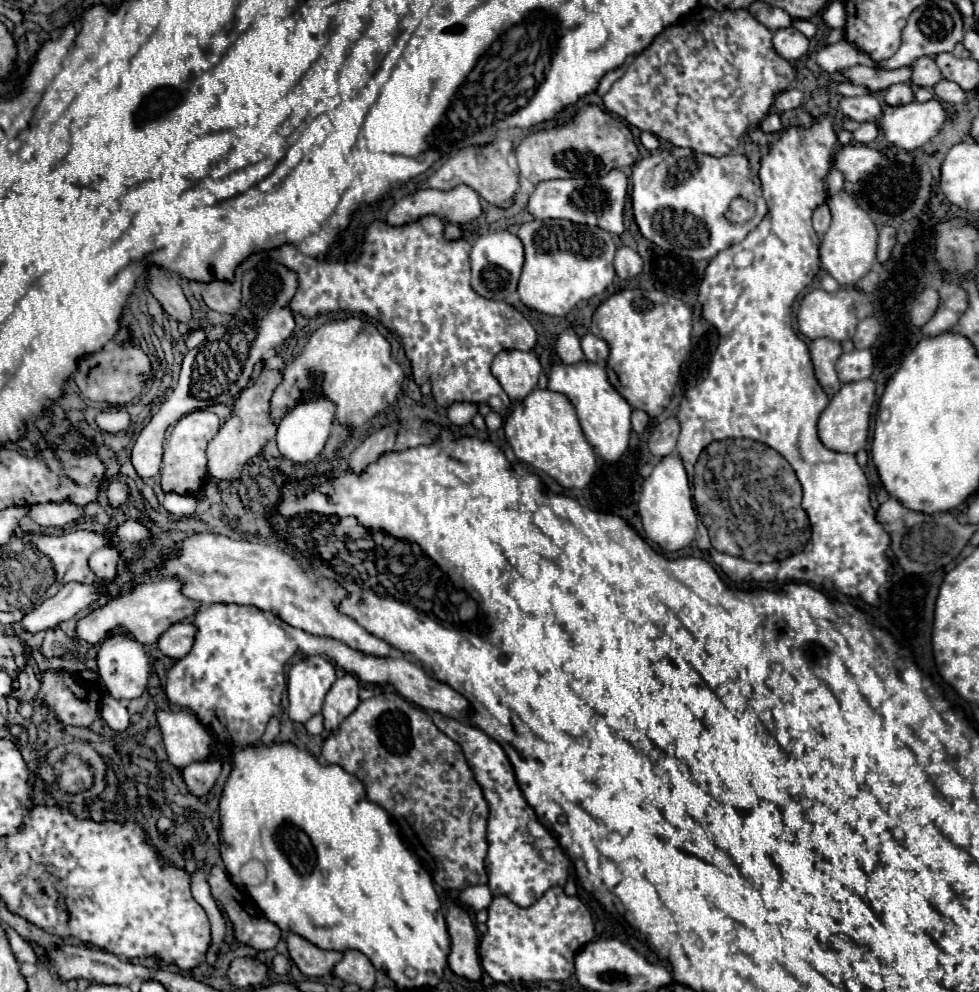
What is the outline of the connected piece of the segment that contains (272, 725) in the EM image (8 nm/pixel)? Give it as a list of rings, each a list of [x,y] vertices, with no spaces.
[[[272,716],[270,722],[268,722],[268,726],[266,726],[266,732],[262,736],[262,742],[272,744],[276,740],[276,736],[278,736],[278,728],[280,728],[280,720],[276,716]]]

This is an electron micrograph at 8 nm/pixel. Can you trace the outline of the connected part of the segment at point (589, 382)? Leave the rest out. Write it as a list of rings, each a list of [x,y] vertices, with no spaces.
[[[580,362],[574,366],[566,364],[554,364],[550,378],[548,378],[548,390],[564,394],[572,406],[576,408],[580,426],[584,430],[586,440],[594,448],[594,452],[604,460],[604,462],[618,462],[624,452],[628,450],[630,442],[630,414],[632,406],[616,392],[616,388],[610,384],[606,368],[598,364],[588,364]]]

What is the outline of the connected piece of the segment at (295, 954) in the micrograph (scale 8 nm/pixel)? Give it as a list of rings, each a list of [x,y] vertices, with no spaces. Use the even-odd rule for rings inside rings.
[[[294,932],[288,934],[286,944],[288,944],[290,958],[306,976],[324,976],[334,968],[336,962],[342,960],[342,952],[322,950]]]

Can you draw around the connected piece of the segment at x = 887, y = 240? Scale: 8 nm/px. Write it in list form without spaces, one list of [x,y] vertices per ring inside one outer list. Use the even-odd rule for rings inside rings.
[[[882,226],[878,240],[878,262],[886,262],[890,258],[894,244],[896,244],[896,230],[892,226]]]

